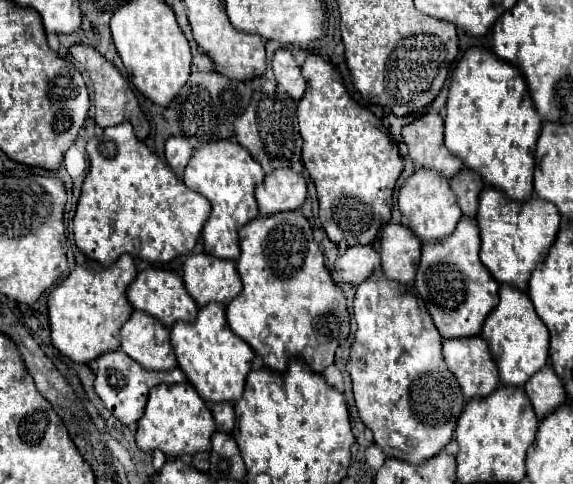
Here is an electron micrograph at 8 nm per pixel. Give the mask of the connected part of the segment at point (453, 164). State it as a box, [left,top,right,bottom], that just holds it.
[402,113,462,179]

